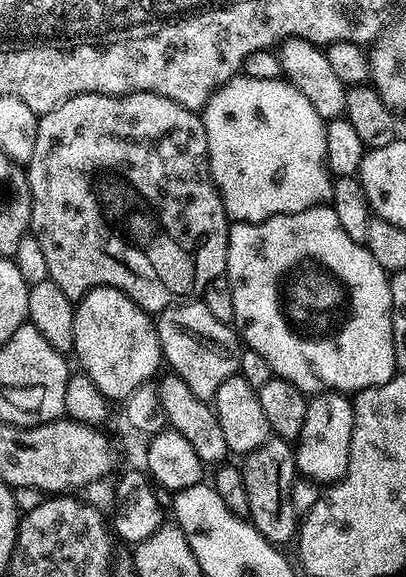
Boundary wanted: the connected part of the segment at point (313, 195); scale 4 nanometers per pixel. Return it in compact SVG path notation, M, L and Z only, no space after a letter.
M233 75L208 99L202 110L202 119L208 143L208 171L220 192L229 221L257 224L266 218L294 214L331 201L333 181L326 163L326 122L318 110L310 106L310 98L306 98L306 94L299 92L287 79Z

